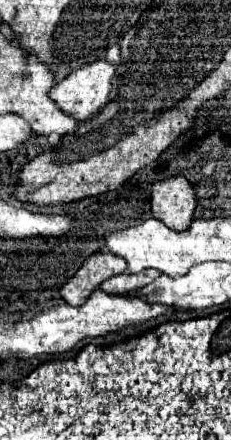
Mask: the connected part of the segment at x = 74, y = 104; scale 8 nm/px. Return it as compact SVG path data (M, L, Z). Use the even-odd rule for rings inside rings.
M107 59L87 63L63 77L49 93L59 107L75 119L89 119L109 103L117 65Z

